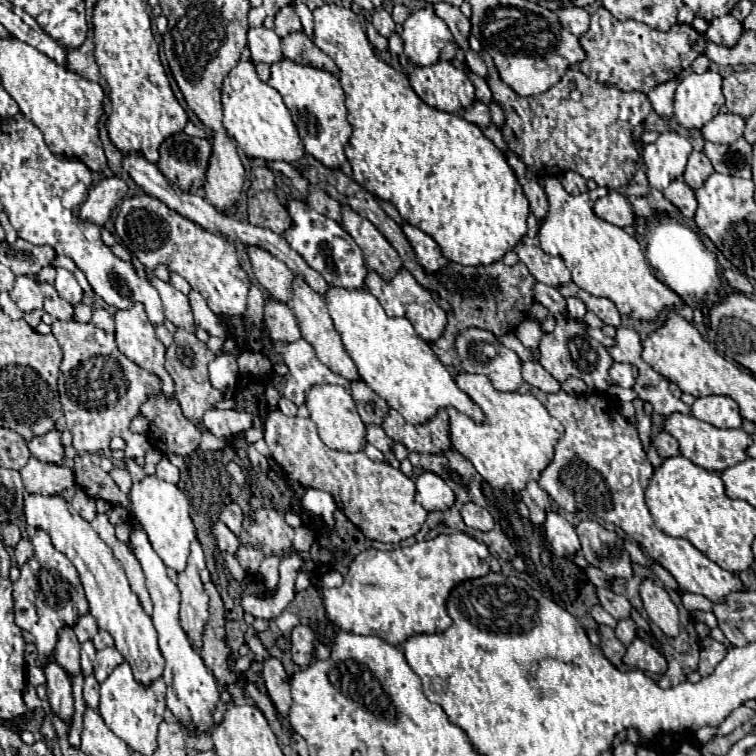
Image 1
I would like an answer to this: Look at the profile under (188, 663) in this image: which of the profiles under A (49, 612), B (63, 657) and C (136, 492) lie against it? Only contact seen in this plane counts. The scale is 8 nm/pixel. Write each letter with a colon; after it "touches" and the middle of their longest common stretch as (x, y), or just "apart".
A: apart
B: apart
C: touches (150, 544)

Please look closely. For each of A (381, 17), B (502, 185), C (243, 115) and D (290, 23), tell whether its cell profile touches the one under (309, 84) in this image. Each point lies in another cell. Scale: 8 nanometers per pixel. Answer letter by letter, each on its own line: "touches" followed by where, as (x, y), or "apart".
A: apart
B: touches (346, 118)
C: touches (289, 114)
D: apart

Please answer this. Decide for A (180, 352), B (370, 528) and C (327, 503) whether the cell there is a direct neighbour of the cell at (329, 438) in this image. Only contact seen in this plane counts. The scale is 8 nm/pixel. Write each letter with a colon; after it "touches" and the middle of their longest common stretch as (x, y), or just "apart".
A: apart
B: touches (325, 443)
C: apart

